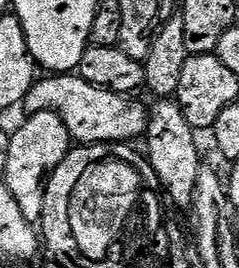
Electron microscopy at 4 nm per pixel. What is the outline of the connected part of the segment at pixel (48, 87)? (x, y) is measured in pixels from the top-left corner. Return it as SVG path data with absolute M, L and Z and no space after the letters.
M51 74L46 77L48 80L43 80L43 78L36 79L35 85L31 87L29 90L29 94L27 95L25 101L25 108L28 113L32 112L46 112L52 106L59 106L55 104L75 104L75 124L73 120L73 140L76 145L82 146L84 144L122 144L124 142L135 142L135 139L142 137L147 130L147 117L149 115L148 109L146 107L142 108L141 105L138 104L138 99L128 98L126 96L120 96L117 92L110 92L109 90L105 90L104 88L98 88L97 86L93 86L89 82L85 82L78 74Z

